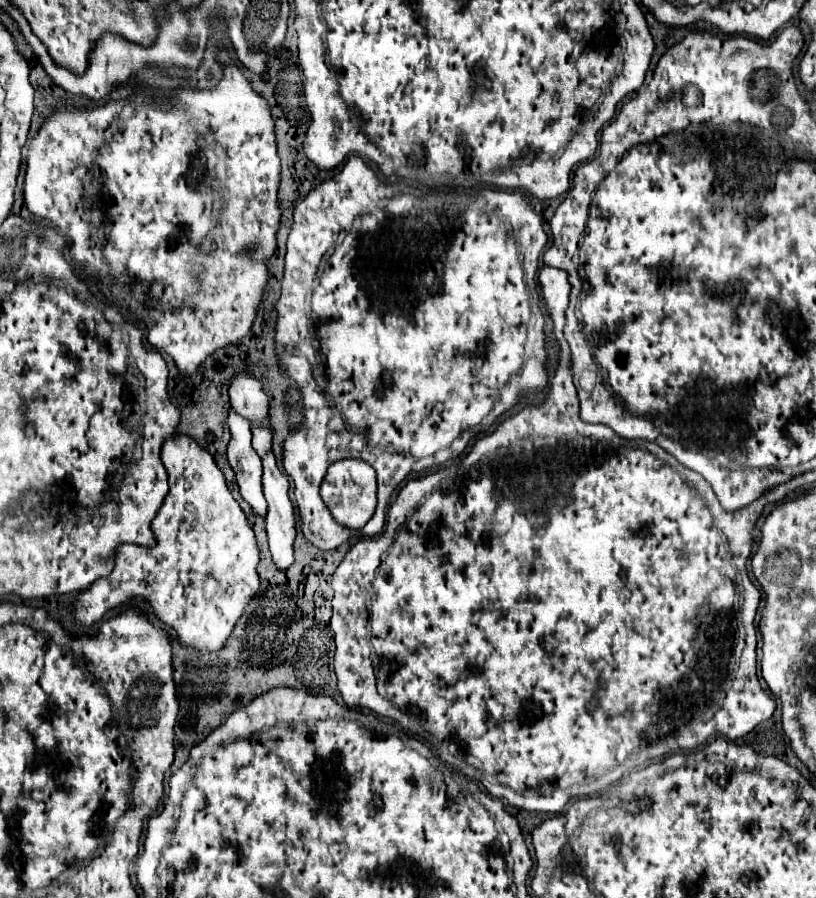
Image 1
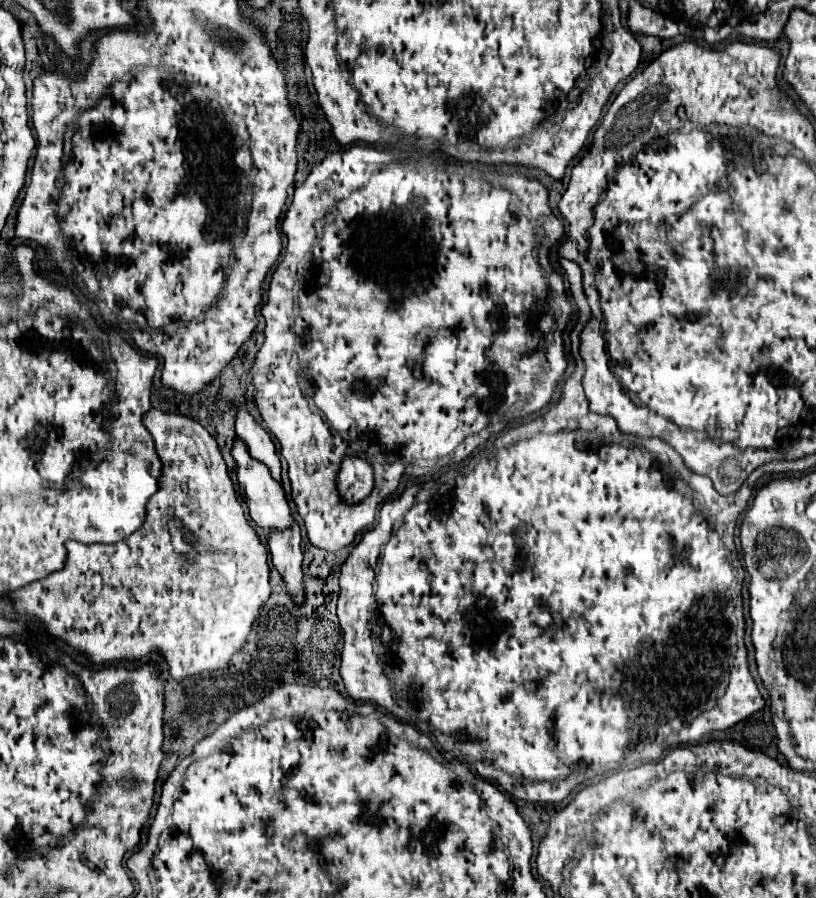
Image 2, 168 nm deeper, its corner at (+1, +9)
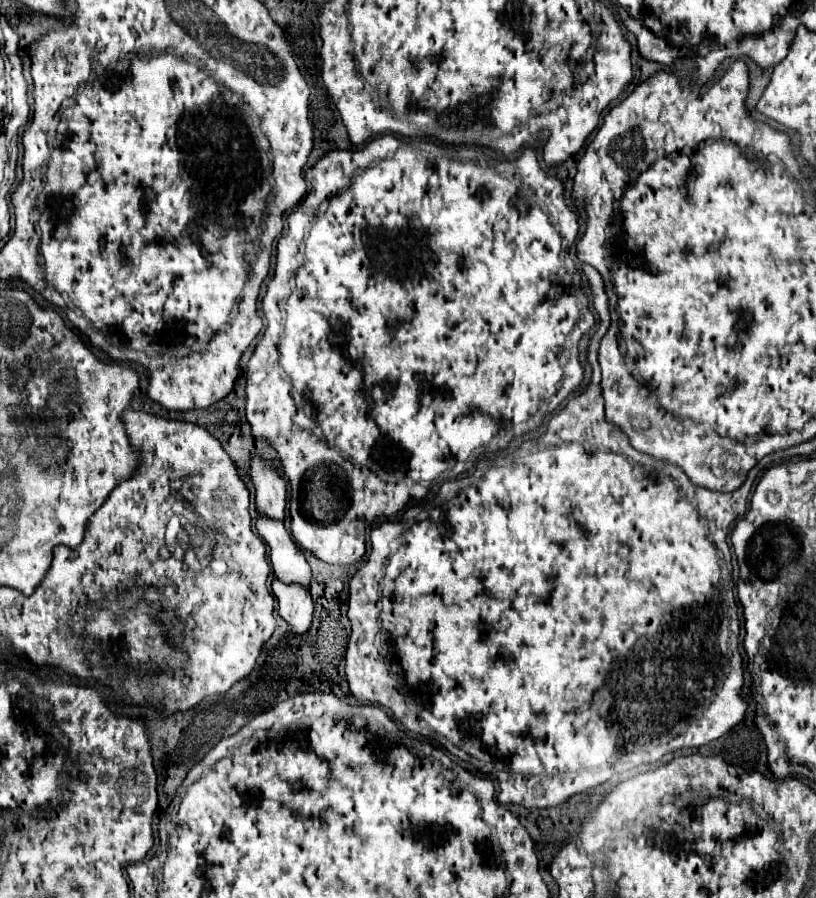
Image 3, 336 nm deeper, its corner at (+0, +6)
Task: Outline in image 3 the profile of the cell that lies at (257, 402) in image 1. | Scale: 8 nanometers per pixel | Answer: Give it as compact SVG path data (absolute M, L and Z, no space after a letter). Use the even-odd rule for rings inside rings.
M254 450L250 458L250 478L256 490L256 510L272 518L284 518L288 486L258 450Z

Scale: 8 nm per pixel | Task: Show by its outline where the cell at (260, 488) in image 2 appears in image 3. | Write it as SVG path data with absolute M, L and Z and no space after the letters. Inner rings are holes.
M256 516L256 530L264 538L270 548L270 564L274 574L288 584L310 586L312 574L310 566L304 558L302 548L292 540L282 520L274 520L270 516Z

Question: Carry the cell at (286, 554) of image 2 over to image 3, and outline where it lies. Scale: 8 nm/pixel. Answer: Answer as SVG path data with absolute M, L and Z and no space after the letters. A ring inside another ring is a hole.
M274 576L274 596L278 598L278 614L290 624L294 634L304 634L312 624L312 598L308 588L300 584L286 584Z

